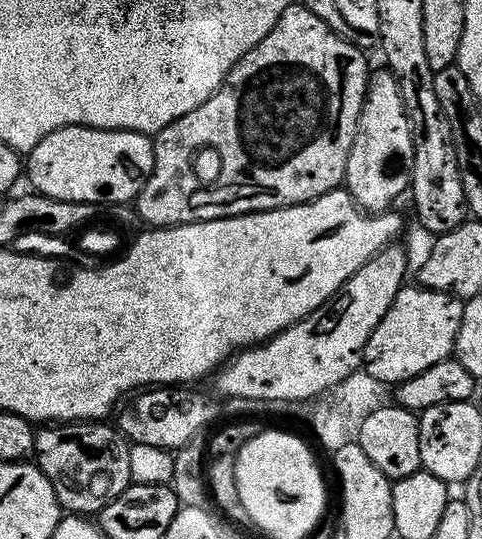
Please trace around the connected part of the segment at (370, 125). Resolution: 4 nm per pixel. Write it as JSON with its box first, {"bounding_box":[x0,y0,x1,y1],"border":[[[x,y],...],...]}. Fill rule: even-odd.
{"bounding_box":[344,67,413,215],"border":[[[384,67],[374,68],[369,75],[363,107],[351,151],[347,155],[344,188],[364,212],[372,215],[394,208],[393,200],[408,190],[413,175],[413,140],[411,127],[399,95],[399,83]]]}

